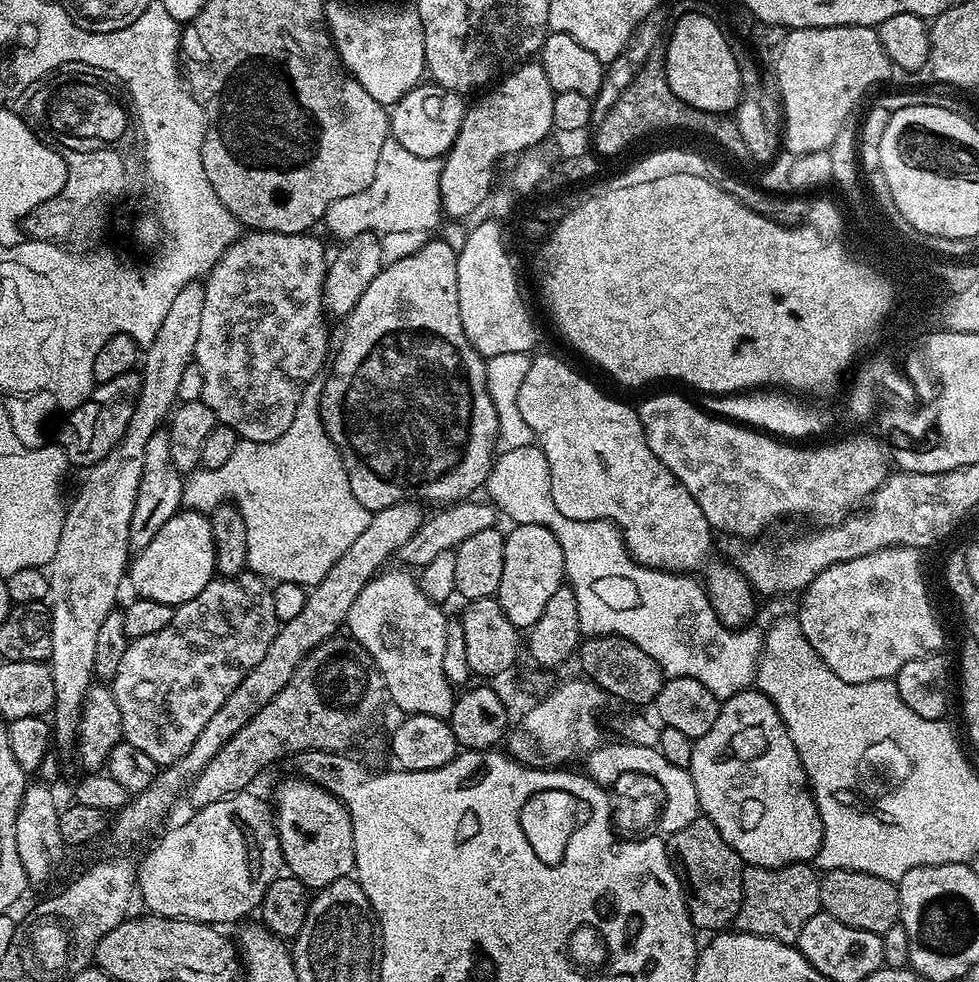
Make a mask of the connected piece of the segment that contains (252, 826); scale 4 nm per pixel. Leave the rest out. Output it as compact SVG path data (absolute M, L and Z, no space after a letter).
M251 791L237 792L225 800L210 802L210 806L193 811L189 820L172 828L138 864L138 896L144 899L149 913L169 916L175 920L193 920L213 926L225 926L257 911L276 877L281 875L284 855L276 833L273 809L264 800L251 796Z

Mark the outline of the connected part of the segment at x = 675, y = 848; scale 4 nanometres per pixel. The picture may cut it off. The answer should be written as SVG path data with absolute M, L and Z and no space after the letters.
M702 814L690 826L671 833L666 847L674 874L684 890L684 901L693 929L705 928L708 934L716 934L735 921L742 906L744 893L744 869L746 867L739 854L718 834L718 826Z

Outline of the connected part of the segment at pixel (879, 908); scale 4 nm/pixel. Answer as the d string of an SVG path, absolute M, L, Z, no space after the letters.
M858 870L824 872L820 876L820 906L823 911L830 913L834 918L838 918L838 922L846 922L846 926L854 926L858 930L870 930L883 934L900 919L900 889L893 881L878 878L874 874L862 874Z

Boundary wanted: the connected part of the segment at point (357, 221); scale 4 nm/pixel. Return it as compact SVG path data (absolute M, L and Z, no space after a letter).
M391 136L383 143L378 156L374 181L358 194L340 198L327 207L323 225L338 240L346 241L366 231L379 235L395 231L432 232L442 220L440 202L440 174L443 163L434 156L410 154L404 146Z

